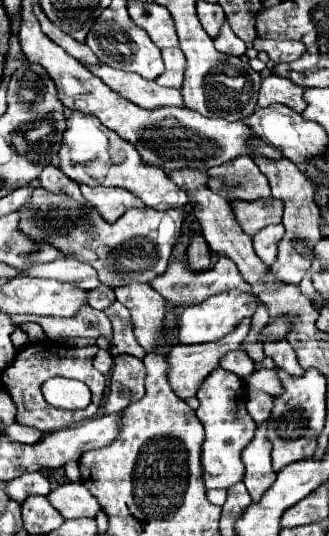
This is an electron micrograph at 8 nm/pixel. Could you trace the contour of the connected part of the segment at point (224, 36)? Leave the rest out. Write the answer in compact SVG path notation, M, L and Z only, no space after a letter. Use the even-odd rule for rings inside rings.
M227 20L221 26L219 36L214 39L214 46L221 53L230 53L236 57L244 55L244 51L246 51L246 43L240 41L240 37L232 31Z

